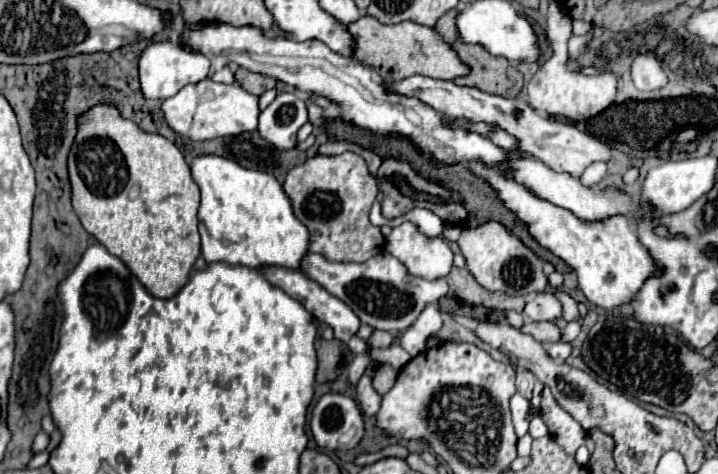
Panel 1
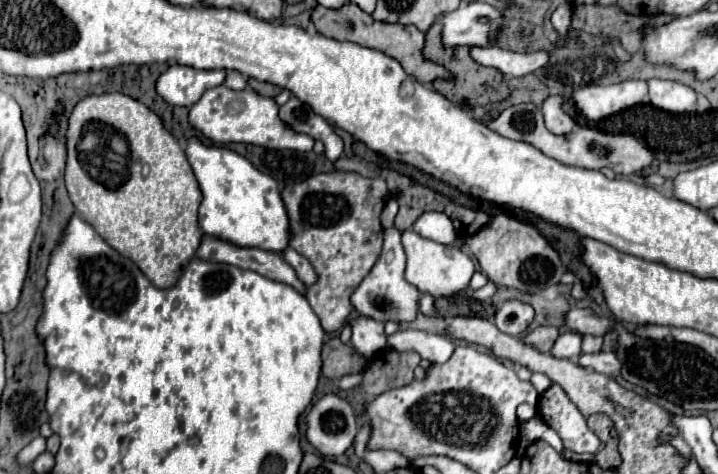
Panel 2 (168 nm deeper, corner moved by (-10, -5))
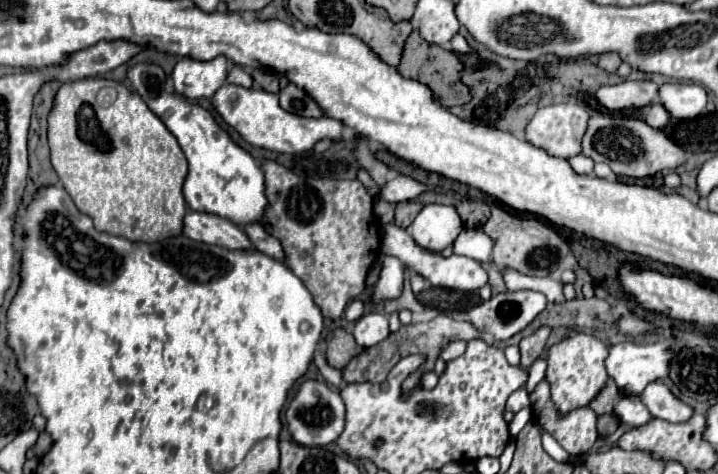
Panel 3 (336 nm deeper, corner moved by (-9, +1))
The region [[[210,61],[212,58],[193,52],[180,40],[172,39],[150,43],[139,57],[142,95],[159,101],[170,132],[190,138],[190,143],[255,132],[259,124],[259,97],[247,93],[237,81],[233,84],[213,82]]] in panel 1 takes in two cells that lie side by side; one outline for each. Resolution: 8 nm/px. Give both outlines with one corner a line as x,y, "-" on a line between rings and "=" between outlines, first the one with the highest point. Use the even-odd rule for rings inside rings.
166,39
150,43
139,57
139,79
144,98
163,102
174,96
189,84
196,84
213,72
210,70
212,58
206,57
200,52
193,52
183,45
180,40
=
209,76
196,84
184,86
178,94
160,102
160,107
170,125
170,132
190,138
191,143
257,131
261,113
258,101
259,97
247,93
237,81
233,84
216,83

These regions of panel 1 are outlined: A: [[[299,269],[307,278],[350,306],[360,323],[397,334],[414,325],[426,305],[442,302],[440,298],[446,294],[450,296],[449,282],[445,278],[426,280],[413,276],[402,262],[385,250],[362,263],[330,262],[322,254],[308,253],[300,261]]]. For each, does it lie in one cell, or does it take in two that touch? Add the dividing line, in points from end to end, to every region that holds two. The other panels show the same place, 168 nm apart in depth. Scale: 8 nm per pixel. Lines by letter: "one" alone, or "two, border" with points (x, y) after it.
A: one

